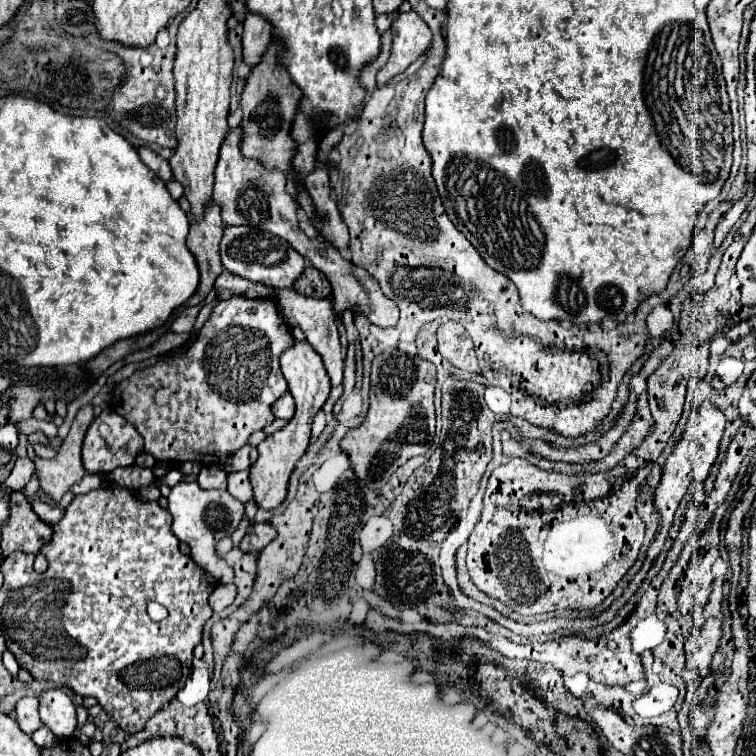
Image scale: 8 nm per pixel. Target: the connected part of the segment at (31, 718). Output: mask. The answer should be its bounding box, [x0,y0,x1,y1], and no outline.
[16,695,42,735]

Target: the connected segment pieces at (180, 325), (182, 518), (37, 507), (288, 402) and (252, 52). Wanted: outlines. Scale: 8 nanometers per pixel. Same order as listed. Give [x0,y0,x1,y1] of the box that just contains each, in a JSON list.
[[172,301,204,333],[168,481,244,583],[31,499,65,525],[272,391,294,419],[242,15,270,69]]

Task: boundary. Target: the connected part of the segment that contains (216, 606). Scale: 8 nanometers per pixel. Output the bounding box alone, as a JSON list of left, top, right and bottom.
[210,585,236,611]

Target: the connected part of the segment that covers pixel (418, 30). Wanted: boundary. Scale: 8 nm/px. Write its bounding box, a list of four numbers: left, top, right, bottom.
[378,11,432,85]

